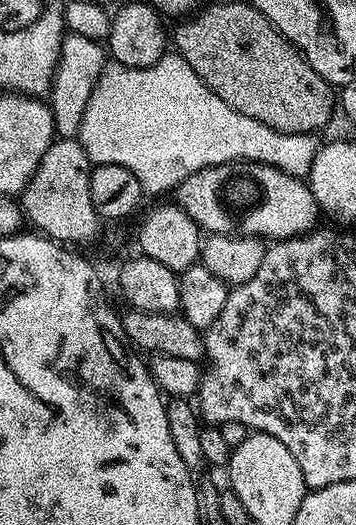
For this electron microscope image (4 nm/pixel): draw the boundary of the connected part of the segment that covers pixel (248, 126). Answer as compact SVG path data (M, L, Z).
M164 54L148 68L108 63L85 107L77 135L79 145L85 150L92 165L112 164L133 170L133 174L137 174L137 182L141 182L148 197L159 196L170 188L171 191L178 189L185 178L209 166L241 160L268 164L290 176L310 177L315 156L321 147L321 140L317 137L310 132L278 132L265 126L265 122L257 122L257 118L249 118L233 110L233 106L221 102L221 98L217 98L217 94L213 94L213 90L209 90L209 86L197 78L197 74L193 74L193 66L189 66L189 62L185 62L185 58L178 54Z

